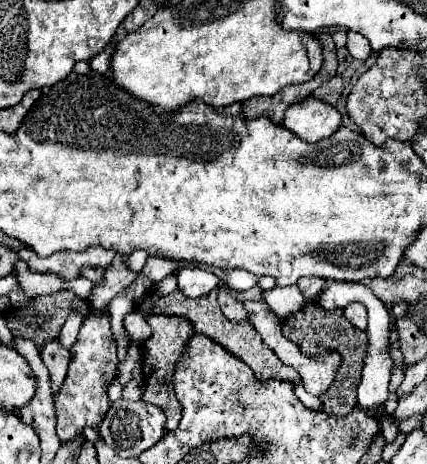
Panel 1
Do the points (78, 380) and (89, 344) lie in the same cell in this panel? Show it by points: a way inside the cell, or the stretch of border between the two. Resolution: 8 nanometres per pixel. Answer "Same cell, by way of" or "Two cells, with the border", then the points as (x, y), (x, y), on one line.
Same cell, by way of (78, 362)

